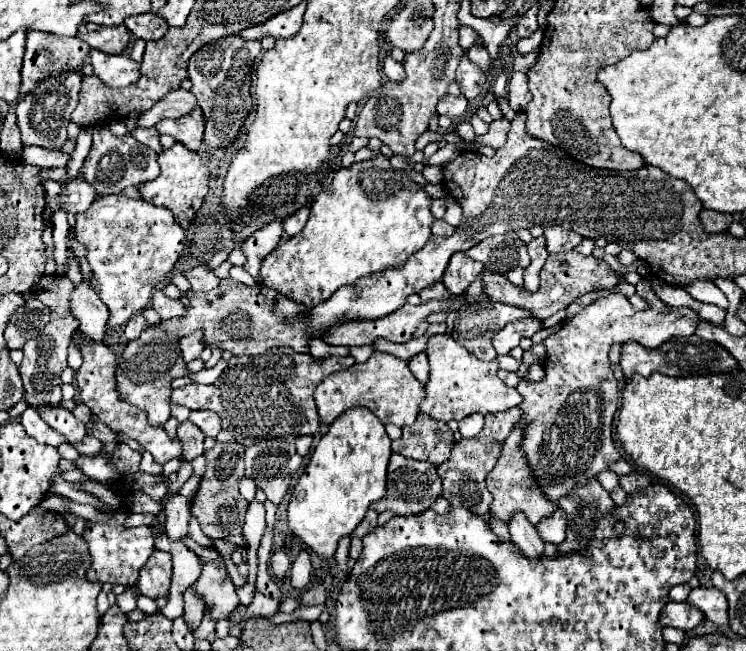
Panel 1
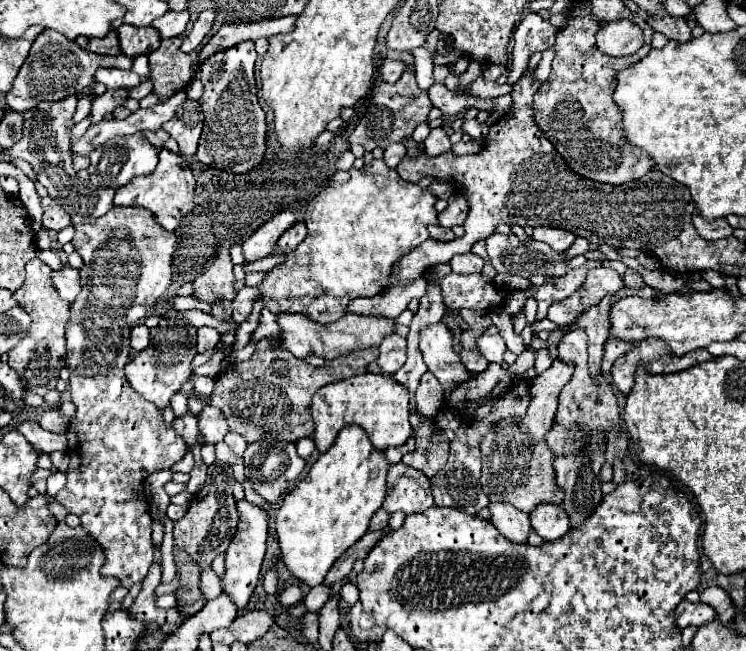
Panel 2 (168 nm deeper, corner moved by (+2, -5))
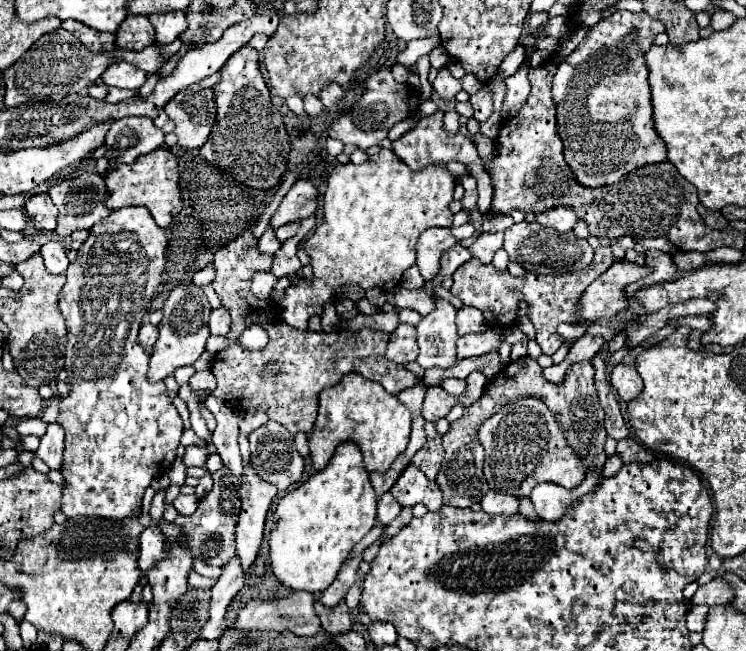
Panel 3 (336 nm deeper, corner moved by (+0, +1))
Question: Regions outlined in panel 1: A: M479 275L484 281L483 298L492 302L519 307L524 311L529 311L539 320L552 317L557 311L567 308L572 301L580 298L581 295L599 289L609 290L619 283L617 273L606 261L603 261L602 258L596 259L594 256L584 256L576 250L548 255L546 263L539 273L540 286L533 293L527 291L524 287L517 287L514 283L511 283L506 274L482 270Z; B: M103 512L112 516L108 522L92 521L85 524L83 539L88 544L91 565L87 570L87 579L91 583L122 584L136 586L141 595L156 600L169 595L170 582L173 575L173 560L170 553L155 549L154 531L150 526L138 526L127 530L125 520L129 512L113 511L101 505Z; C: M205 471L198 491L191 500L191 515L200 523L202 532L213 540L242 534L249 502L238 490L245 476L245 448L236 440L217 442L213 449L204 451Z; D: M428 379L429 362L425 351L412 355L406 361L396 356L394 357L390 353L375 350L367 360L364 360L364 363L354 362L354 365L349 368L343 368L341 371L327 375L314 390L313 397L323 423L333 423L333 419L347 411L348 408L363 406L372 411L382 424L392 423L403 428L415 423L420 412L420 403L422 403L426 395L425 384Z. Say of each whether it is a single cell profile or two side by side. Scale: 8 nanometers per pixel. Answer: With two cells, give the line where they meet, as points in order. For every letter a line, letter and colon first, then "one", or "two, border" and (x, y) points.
A: one
B: two, border (155, 549), (139, 569), (135, 585)
C: one
D: two, border (407, 361), (407, 366), (411, 373), (424, 384)

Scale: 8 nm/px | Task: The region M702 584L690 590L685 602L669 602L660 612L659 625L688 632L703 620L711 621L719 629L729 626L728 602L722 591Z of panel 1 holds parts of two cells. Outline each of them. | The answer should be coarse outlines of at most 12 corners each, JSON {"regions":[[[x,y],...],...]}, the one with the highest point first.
{"regions":[[[716,587],[691,589],[685,602],[704,620],[729,626],[727,599]],[[669,602],[659,625],[688,632],[704,620],[700,609]]]}

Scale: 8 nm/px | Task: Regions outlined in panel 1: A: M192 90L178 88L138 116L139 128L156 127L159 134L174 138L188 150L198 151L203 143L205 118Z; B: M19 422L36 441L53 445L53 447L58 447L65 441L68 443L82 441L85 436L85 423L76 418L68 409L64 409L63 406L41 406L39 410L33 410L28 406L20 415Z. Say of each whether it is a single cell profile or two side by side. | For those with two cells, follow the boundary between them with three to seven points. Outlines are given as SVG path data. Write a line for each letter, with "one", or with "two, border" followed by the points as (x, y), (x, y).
A: two, border (196, 105), (188, 114), (177, 118), (164, 118), (154, 126)
B: two, border (37, 410), (36, 412), (66, 440)

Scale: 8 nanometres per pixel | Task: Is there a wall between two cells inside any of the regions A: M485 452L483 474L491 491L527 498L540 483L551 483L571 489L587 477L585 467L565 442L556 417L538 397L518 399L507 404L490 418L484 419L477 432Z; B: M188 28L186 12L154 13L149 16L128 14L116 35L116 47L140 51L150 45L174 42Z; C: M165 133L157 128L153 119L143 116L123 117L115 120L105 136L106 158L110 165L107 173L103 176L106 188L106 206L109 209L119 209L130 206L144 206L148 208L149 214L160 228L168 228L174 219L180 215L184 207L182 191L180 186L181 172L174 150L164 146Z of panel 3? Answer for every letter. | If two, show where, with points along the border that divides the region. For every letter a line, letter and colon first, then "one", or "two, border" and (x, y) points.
A: one
B: two, border (148, 16), (153, 30), (156, 43)
C: two, border (163, 146), (138, 157), (130, 164), (121, 164), (107, 173)

